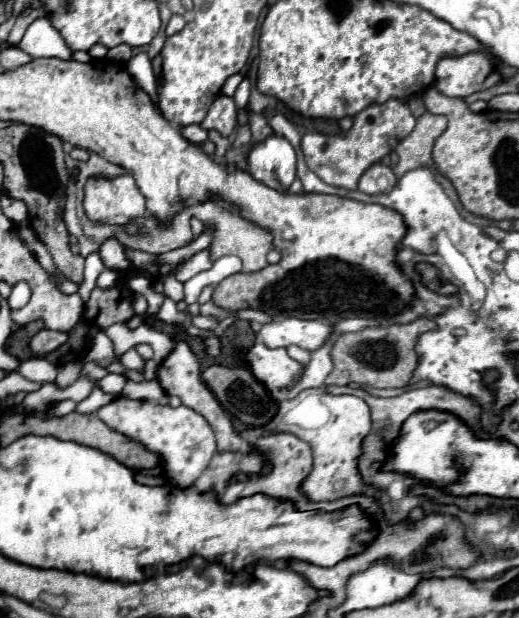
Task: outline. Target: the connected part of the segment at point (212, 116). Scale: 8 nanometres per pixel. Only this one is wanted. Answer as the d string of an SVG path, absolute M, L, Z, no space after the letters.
M220 94L212 102L212 106L210 106L210 110L208 110L208 114L206 114L204 122L202 122L202 128L218 130L222 136L230 136L234 132L234 128L236 128L236 106L234 106L234 100L230 96Z

